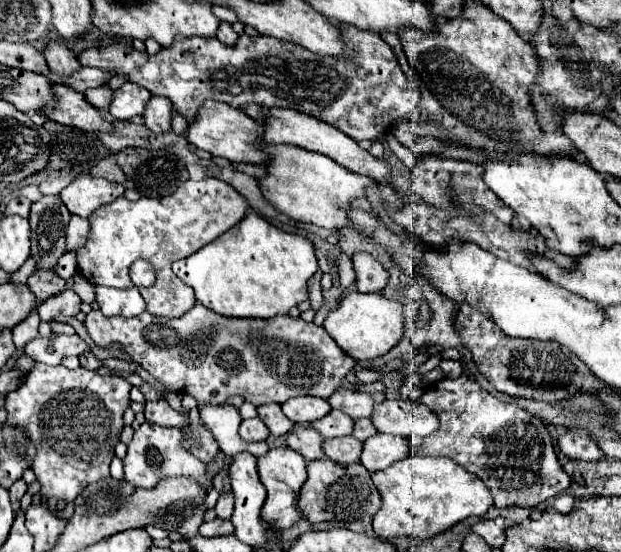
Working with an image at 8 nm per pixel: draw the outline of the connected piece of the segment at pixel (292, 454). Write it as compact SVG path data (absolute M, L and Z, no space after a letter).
M275 447L257 459L257 471L259 471L261 483L267 489L267 499L261 509L263 521L277 529L289 529L301 517L301 513L297 509L297 499L299 499L299 491L301 491L303 483L307 481L305 459L289 447Z

